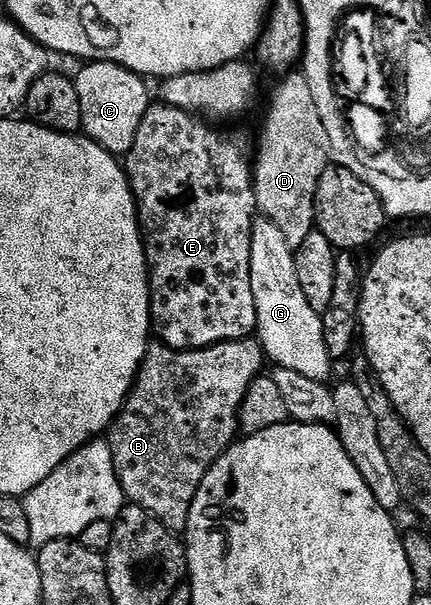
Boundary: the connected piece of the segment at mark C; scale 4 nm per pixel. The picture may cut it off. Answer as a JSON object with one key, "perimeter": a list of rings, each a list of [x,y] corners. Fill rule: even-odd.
{"perimeter":[[[98,60],[83,65],[74,79],[78,90],[78,102],[82,102],[82,132],[88,139],[98,142],[113,156],[123,157],[134,146],[134,134],[138,134],[138,126],[142,126],[142,118],[149,110],[148,88],[145,77],[124,68],[121,64],[112,64],[109,60]]]}

